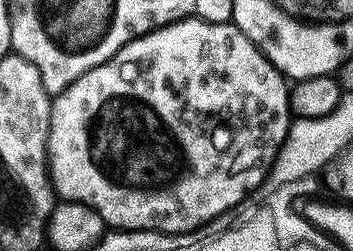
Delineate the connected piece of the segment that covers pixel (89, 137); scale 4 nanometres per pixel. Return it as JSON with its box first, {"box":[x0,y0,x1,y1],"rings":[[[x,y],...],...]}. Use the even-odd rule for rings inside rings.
{"box":[46,19,292,235],"rings":[[[181,19],[175,23],[170,23],[166,27],[157,27],[155,31],[149,31],[146,35],[141,35],[138,39],[132,39],[116,52],[116,54],[104,61],[100,65],[96,65],[88,73],[84,73],[76,81],[72,81],[72,85],[68,85],[56,96],[53,96],[50,105],[50,136],[48,137],[48,145],[46,146],[46,154],[48,156],[48,166],[50,169],[50,182],[54,185],[55,196],[59,200],[68,203],[83,203],[92,208],[96,213],[100,213],[103,224],[107,228],[117,229],[120,231],[159,231],[161,235],[190,235],[197,232],[199,227],[205,223],[211,223],[218,215],[225,215],[233,212],[234,206],[245,197],[249,191],[254,191],[258,186],[266,183],[266,174],[270,171],[270,167],[274,163],[278,151],[282,147],[282,143],[286,140],[286,134],[290,128],[292,116],[290,114],[290,87],[288,80],[281,71],[272,66],[263,55],[262,50],[245,35],[233,21],[229,23],[209,23],[207,19]]]}

